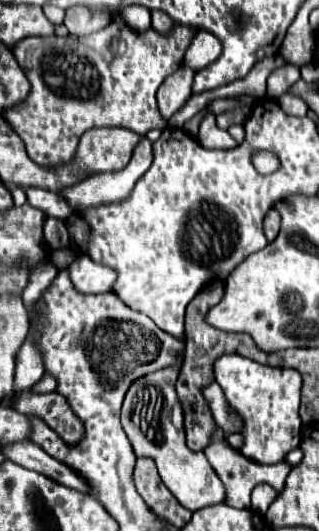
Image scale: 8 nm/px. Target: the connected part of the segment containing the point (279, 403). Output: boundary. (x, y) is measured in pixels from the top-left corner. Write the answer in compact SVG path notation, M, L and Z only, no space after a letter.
M226 353L216 359L214 377L216 383L222 387L230 409L234 409L238 419L242 421L240 435L244 437L244 445L240 447L240 451L244 457L256 463L280 463L284 461L286 453L300 445L302 421L298 415L298 405L302 375L296 369L266 367L250 361L248 357Z

